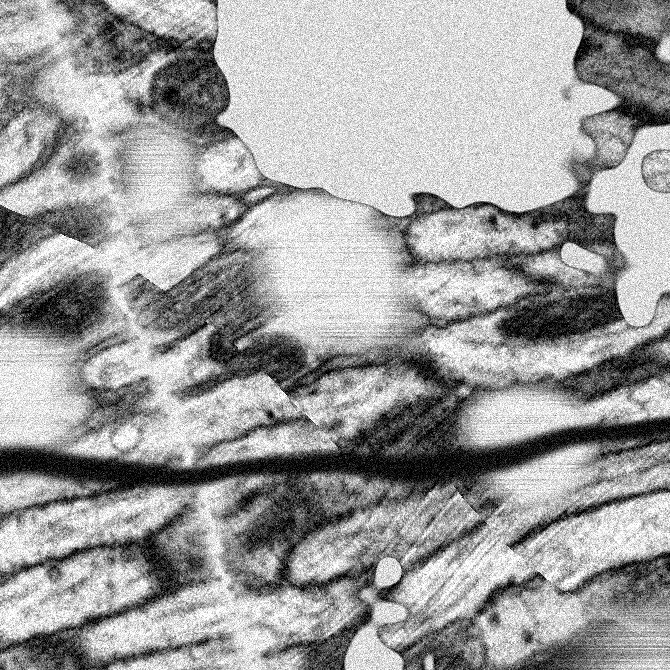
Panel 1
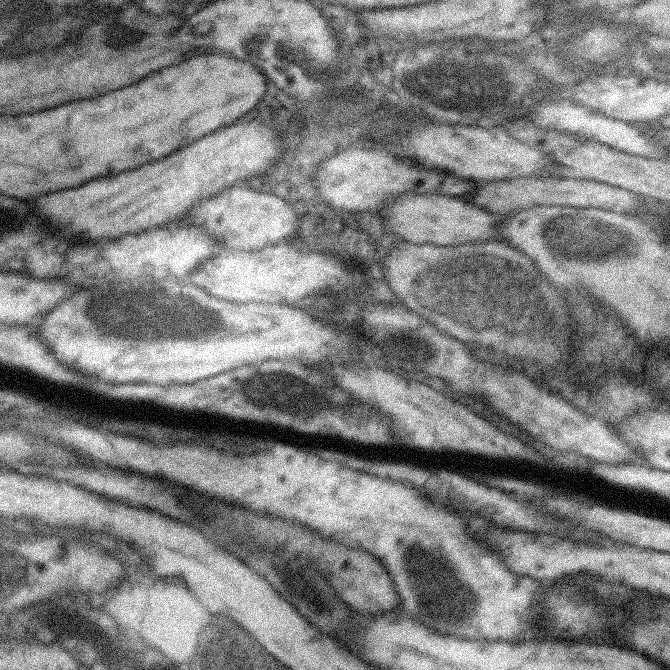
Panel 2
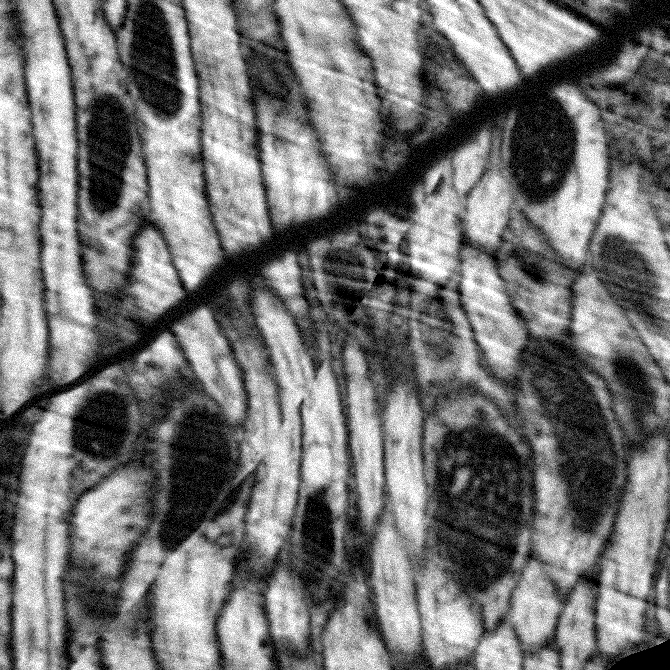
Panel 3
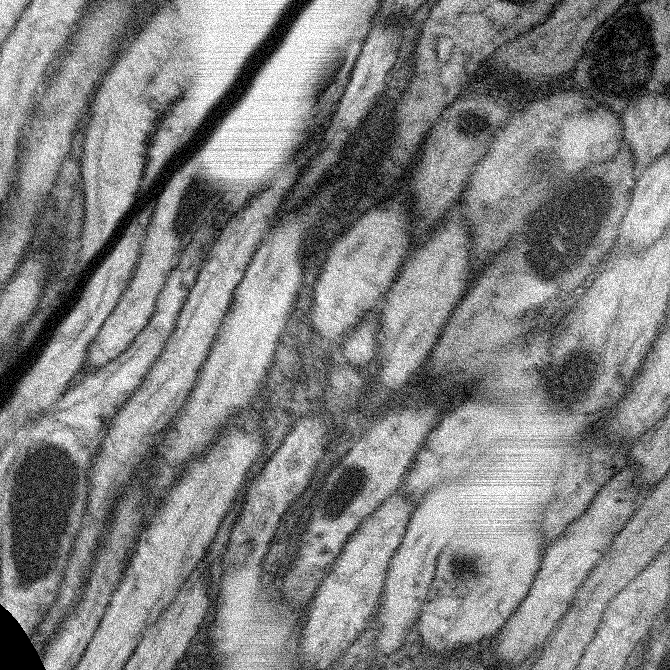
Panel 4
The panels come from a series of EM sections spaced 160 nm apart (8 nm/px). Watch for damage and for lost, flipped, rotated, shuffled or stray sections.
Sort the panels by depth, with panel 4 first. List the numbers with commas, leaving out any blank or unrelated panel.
4, 3, 1, 2

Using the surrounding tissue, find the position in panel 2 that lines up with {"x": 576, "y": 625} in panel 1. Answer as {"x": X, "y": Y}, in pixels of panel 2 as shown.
{"x": 114, "y": 616}

